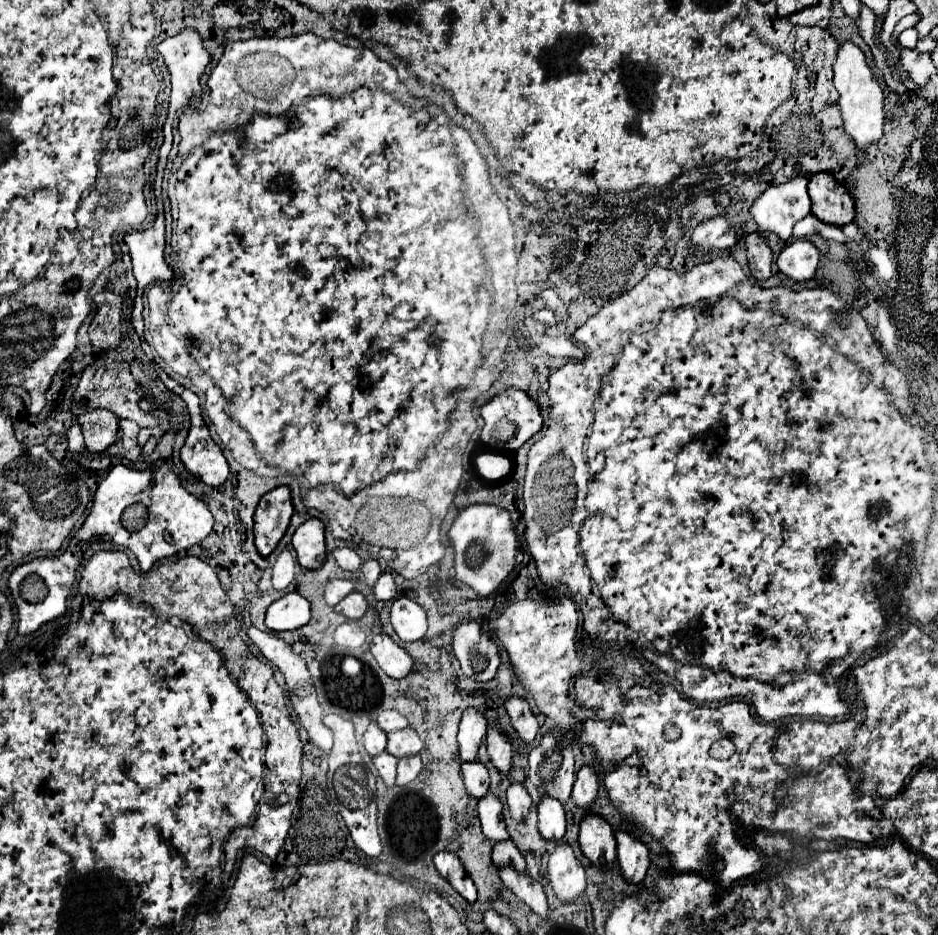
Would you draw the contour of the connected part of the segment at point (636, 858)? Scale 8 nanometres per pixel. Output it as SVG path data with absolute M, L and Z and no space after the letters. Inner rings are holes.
M619 829L615 837L617 837L617 861L625 879L633 883L643 881L645 871L649 867L649 849L627 831Z

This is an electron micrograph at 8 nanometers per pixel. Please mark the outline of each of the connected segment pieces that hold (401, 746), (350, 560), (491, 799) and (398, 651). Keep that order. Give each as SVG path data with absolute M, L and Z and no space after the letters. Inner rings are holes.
M405 727L405 729L397 729L387 733L389 741L387 741L387 751L391 755L395 755L397 759L401 757L409 757L409 755L417 755L423 749L423 741L419 739L419 735L415 733L413 727Z
M337 547L335 551L333 551L333 557L335 557L335 561L339 563L339 567L341 569L345 569L345 571L359 571L361 569L361 563L363 563L363 559L355 553L355 549L351 549L351 547Z
M487 793L485 797L481 797L477 803L477 811L479 811L481 827L487 839L491 839L493 843L497 843L497 839L509 839L509 833L505 831L505 821L503 821L503 803L499 801L497 795Z
M375 635L371 641L371 653L377 659L379 667L393 679L403 679L413 669L411 655L389 635Z

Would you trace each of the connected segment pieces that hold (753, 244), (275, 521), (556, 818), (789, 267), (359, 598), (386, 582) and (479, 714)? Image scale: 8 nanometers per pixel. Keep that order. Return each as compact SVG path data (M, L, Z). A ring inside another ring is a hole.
M751 233L747 237L747 257L749 257L749 269L751 275L757 281L765 281L771 277L771 261L773 251L767 245L767 241L759 233Z
M277 487L261 497L255 511L255 545L263 557L277 547L289 527L291 515L293 505L287 487Z
M541 795L541 801L537 805L539 813L539 831L549 841L561 841L565 835L565 809L563 805L549 797Z
M797 239L789 243L777 257L781 273L791 277L793 281L813 279L817 263L819 263L819 249L809 239Z
M359 591L349 593L345 599L341 599L341 601L337 603L335 611L337 611L337 613L341 613L341 615L345 615L347 619L353 619L353 621L361 619L361 617L365 615L365 611L367 611L365 595L363 595L363 593L359 593Z
M383 573L379 577L379 581L375 583L375 599L377 601L391 601L397 597L397 587L395 587L395 579L391 573Z
M469 707L463 711L463 719L459 723L459 751L463 759L477 759L477 749L485 737L487 719L483 709Z

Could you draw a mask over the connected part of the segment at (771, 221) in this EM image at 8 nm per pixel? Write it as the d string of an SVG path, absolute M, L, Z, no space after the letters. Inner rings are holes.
M797 175L787 183L771 185L751 205L751 215L755 217L759 229L777 233L783 241L787 241L793 225L811 213L807 183L809 175Z

